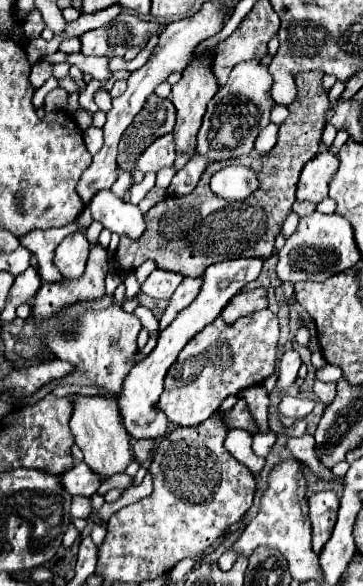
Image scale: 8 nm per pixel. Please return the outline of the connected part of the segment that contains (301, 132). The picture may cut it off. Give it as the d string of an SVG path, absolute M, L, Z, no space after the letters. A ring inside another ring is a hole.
M309 71L293 75L297 85L297 99L289 105L289 117L280 125L277 145L273 151L261 155L255 149L249 155L241 155L233 161L215 161L203 173L199 185L193 193L175 197L169 195L165 201L159 201L145 213L147 229L139 241L131 241L121 237L117 249L117 261L121 271L133 271L143 261L151 259L161 269L179 273L183 277L201 277L205 267L233 259L233 257L259 257L269 259L275 249L275 235L281 231L283 219L291 213L291 205L295 203L295 189L299 181L299 173L309 159L319 153L319 143L323 135L323 127L327 123L327 111L331 101L327 91L321 85L323 73ZM229 163L249 165L261 177L261 187L245 201L225 201L211 193L209 179L215 171Z

